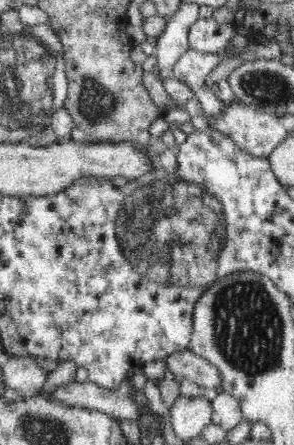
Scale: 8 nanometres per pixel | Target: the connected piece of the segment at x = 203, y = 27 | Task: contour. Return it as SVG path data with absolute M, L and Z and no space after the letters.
M197 20L191 25L187 39L189 47L199 53L217 53L236 36L233 26L219 25L211 20Z

